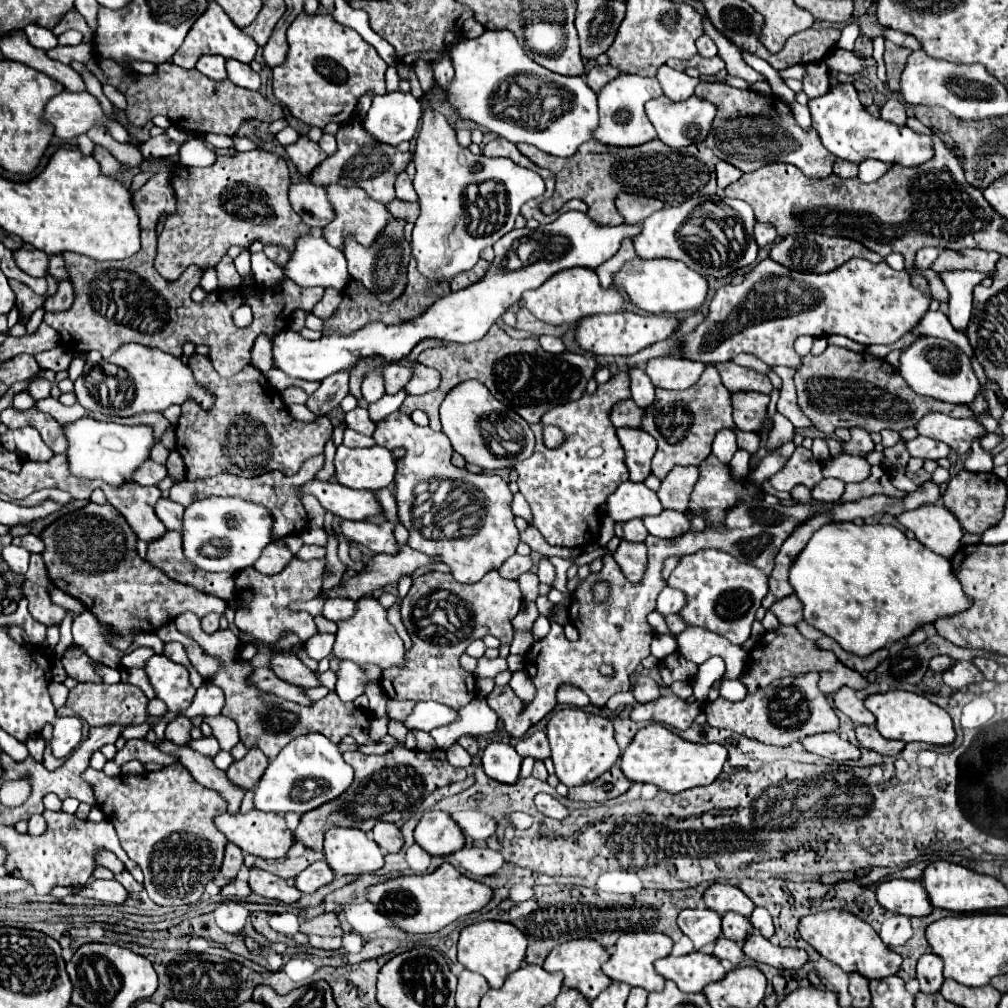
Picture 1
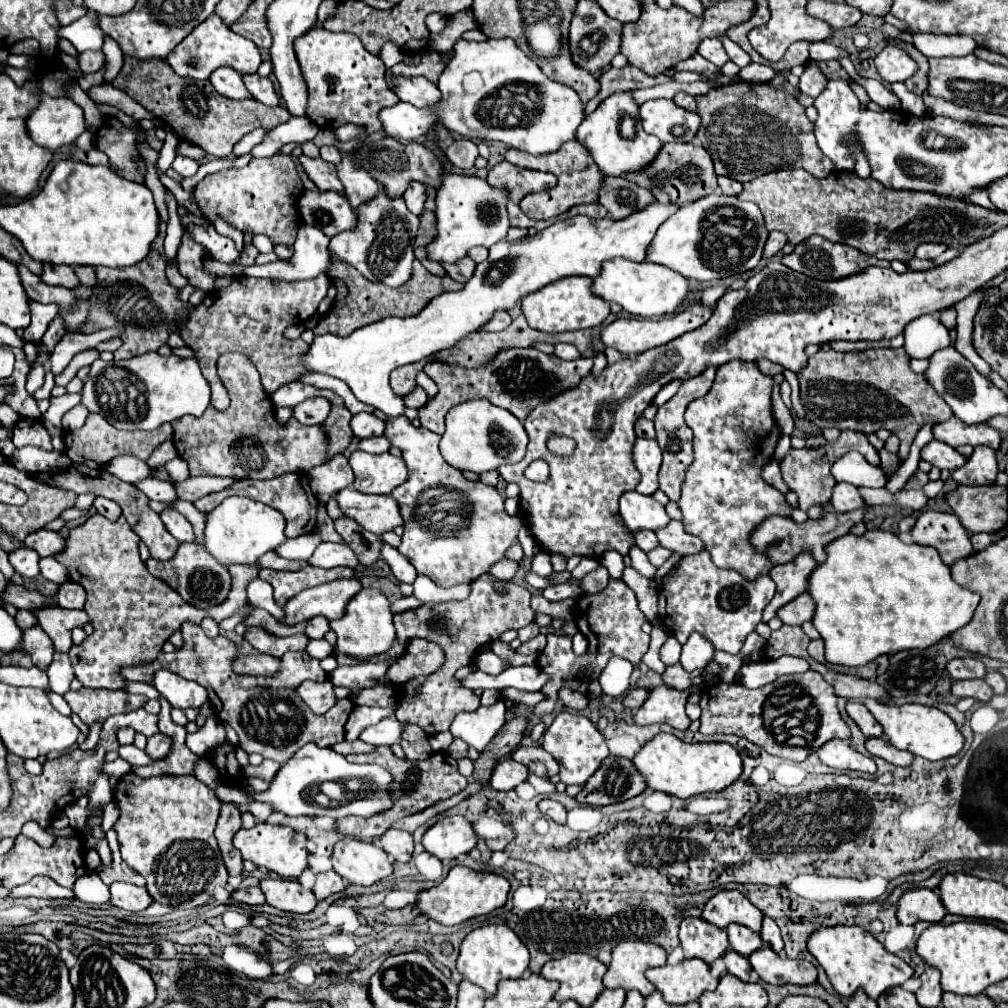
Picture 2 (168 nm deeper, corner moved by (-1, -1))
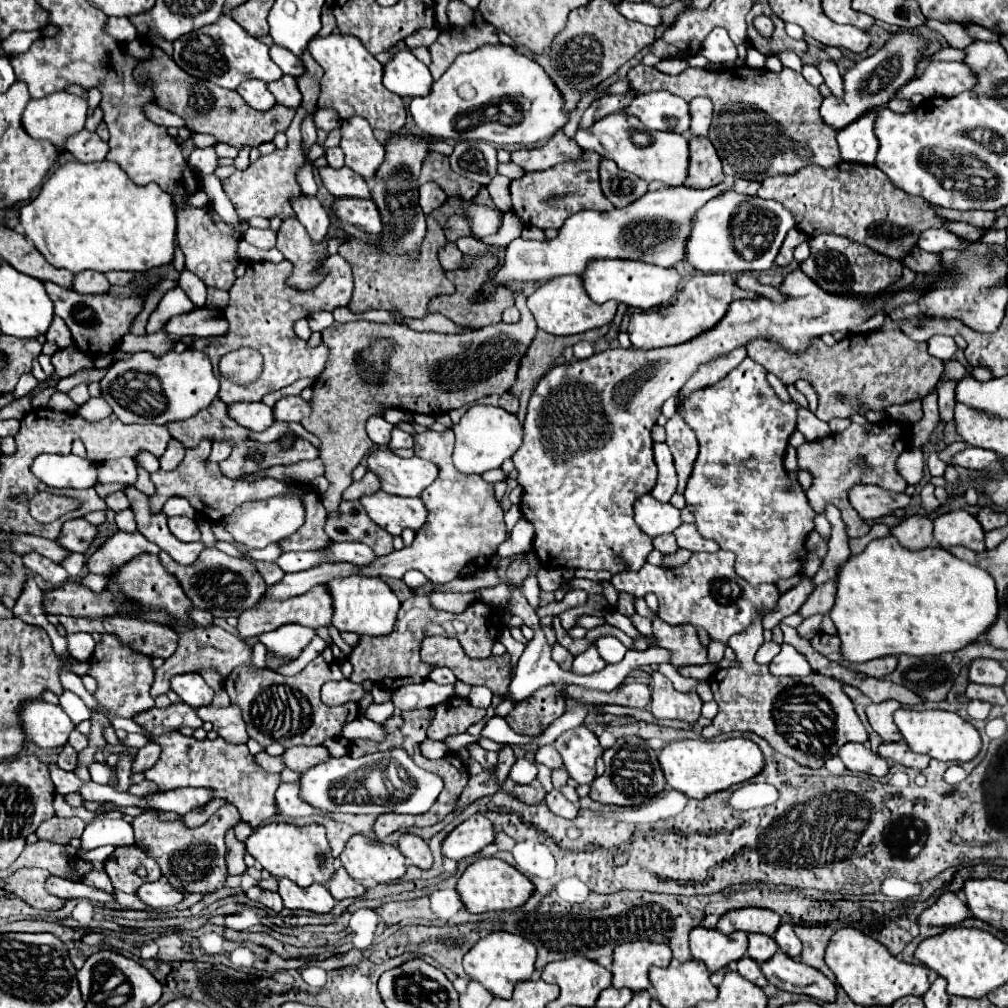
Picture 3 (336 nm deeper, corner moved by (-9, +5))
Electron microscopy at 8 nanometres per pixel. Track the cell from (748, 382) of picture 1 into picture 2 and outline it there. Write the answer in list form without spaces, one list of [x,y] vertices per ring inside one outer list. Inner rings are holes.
[[[731,361],[717,369],[711,391],[701,399],[691,401],[685,411],[685,423],[693,431],[693,463],[687,469],[681,499],[677,503],[683,513],[685,531],[705,543],[705,549],[709,551],[717,567],[733,569],[751,581],[755,581],[759,575],[769,575],[771,567],[775,567],[775,563],[771,563],[767,555],[755,551],[749,541],[751,533],[755,531],[755,527],[759,527],[759,523],[763,523],[763,519],[771,515],[791,517],[793,511],[791,505],[785,501],[785,495],[761,477],[761,471],[773,459],[775,445],[781,437],[781,429],[777,427],[771,411],[771,387],[773,379],[759,373],[755,363]]]

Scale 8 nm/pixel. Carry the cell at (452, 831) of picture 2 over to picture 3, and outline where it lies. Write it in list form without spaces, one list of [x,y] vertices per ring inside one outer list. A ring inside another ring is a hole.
[[[475,813],[447,833],[447,837],[441,843],[441,851],[445,857],[459,861],[463,857],[479,853],[485,845],[493,843],[493,839],[493,823],[485,815]]]

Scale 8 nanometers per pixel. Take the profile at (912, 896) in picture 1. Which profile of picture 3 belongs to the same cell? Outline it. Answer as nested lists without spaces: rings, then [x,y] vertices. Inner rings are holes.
[[[943,893],[931,907],[927,907],[917,923],[919,925],[959,925],[969,915],[967,905],[955,893]]]

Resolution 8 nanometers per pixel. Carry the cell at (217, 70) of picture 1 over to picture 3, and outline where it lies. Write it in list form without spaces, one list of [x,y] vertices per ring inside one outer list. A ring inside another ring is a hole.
[[[245,79],[237,87],[237,93],[245,99],[247,105],[251,105],[259,111],[267,111],[275,105],[275,97],[267,91],[265,81],[259,81],[259,79]]]

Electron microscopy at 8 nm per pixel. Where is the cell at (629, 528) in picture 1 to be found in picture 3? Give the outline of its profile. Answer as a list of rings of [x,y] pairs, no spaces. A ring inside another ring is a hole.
[[[671,533],[667,535],[659,535],[653,539],[653,547],[661,553],[673,553],[677,549],[677,543],[675,543],[675,537]]]

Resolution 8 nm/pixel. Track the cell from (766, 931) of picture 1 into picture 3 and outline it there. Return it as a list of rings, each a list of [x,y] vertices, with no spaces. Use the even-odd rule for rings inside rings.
[[[781,923],[779,929],[775,931],[773,939],[775,939],[775,943],[779,945],[779,949],[783,953],[787,953],[789,957],[799,957],[799,953],[801,953],[801,941],[793,933],[791,923]]]

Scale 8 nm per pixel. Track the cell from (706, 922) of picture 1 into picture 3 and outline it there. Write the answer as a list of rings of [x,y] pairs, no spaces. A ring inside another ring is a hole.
[[[695,927],[689,933],[689,945],[693,957],[701,959],[713,973],[747,953],[747,935],[743,931],[725,935],[719,929]]]

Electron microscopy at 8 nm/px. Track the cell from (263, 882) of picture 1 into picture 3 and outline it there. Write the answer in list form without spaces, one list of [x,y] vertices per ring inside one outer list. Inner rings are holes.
[[[279,879],[279,895],[283,905],[289,909],[307,909],[313,913],[329,913],[335,905],[335,899],[325,885],[313,883],[309,887],[299,887],[291,879]]]

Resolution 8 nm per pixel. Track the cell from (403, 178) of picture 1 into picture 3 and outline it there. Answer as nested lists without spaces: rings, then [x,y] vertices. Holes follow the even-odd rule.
[[[423,183],[419,187],[419,205],[421,205],[421,209],[423,209],[425,215],[429,215],[431,211],[435,211],[445,199],[447,199],[447,195],[435,183]]]

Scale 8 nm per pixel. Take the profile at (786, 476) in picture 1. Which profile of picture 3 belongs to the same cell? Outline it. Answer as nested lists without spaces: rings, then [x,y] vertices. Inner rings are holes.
[[[883,421],[873,427],[863,427],[857,423],[851,423],[845,431],[841,433],[831,433],[829,437],[821,441],[807,441],[801,447],[797,447],[797,465],[799,469],[805,469],[813,477],[813,485],[807,491],[809,505],[815,513],[823,513],[827,503],[833,503],[847,525],[849,537],[863,537],[869,533],[869,525],[857,515],[857,511],[851,507],[847,499],[847,491],[855,483],[873,483],[881,485],[891,491],[905,491],[907,483],[905,479],[895,471],[895,459],[901,451],[907,449],[911,439],[911,429],[907,423],[897,423],[897,421]],[[855,457],[863,457],[869,469],[859,469],[853,465]]]

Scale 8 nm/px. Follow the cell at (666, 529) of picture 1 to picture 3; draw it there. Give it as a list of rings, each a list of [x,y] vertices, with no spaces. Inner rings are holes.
[[[683,523],[681,527],[677,527],[673,531],[675,539],[677,539],[677,545],[683,547],[683,549],[689,549],[689,551],[717,551],[719,545],[713,541],[713,539],[705,539],[699,535],[697,527],[693,523]]]

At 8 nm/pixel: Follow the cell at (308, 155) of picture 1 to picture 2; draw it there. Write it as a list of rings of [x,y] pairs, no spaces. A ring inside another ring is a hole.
[[[305,155],[299,157],[305,173],[309,175],[309,179],[321,189],[321,191],[337,191],[343,193],[343,183],[337,177],[337,167],[333,163],[319,159],[309,159]]]

